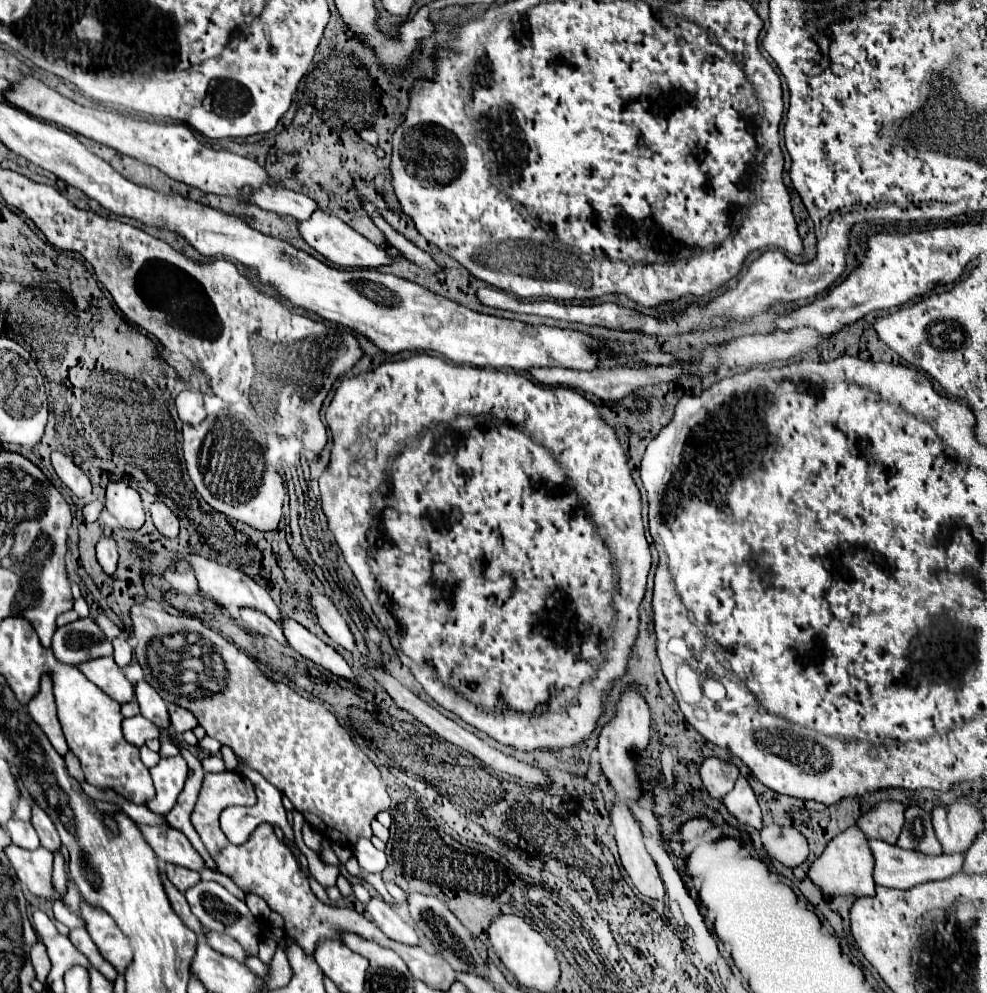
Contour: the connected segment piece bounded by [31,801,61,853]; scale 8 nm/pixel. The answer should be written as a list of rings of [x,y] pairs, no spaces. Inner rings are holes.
[[[31,801],[31,805],[33,805],[33,819],[31,819],[31,823],[33,823],[33,827],[35,827],[37,833],[39,833],[41,845],[43,845],[45,849],[53,851],[53,853],[61,851],[61,839],[59,839],[59,835],[57,835],[55,825],[53,825],[51,819],[47,817],[47,813],[43,813],[33,801]]]

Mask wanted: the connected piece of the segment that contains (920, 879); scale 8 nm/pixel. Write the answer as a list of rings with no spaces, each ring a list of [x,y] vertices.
[[[871,841],[871,851],[875,855],[875,883],[885,885],[885,887],[897,887],[897,889],[909,889],[913,885],[925,883],[925,881],[935,881],[935,879],[947,879],[963,869],[965,853],[951,853],[951,855],[925,855],[923,851],[909,851],[899,845],[891,845],[885,841]]]

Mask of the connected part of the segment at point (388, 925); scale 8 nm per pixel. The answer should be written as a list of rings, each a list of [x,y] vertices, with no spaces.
[[[371,899],[367,903],[367,911],[373,917],[373,923],[391,939],[407,945],[419,945],[419,935],[415,927],[407,921],[403,921],[387,903],[379,899]]]

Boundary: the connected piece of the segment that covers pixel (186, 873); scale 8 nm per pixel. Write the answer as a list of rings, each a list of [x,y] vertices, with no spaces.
[[[173,863],[163,865],[163,869],[165,869],[169,881],[171,881],[181,893],[185,893],[191,885],[195,885],[195,883],[199,881],[199,873],[197,873],[197,871],[191,871],[191,869],[185,869],[185,867],[177,867],[177,865],[173,865]]]

